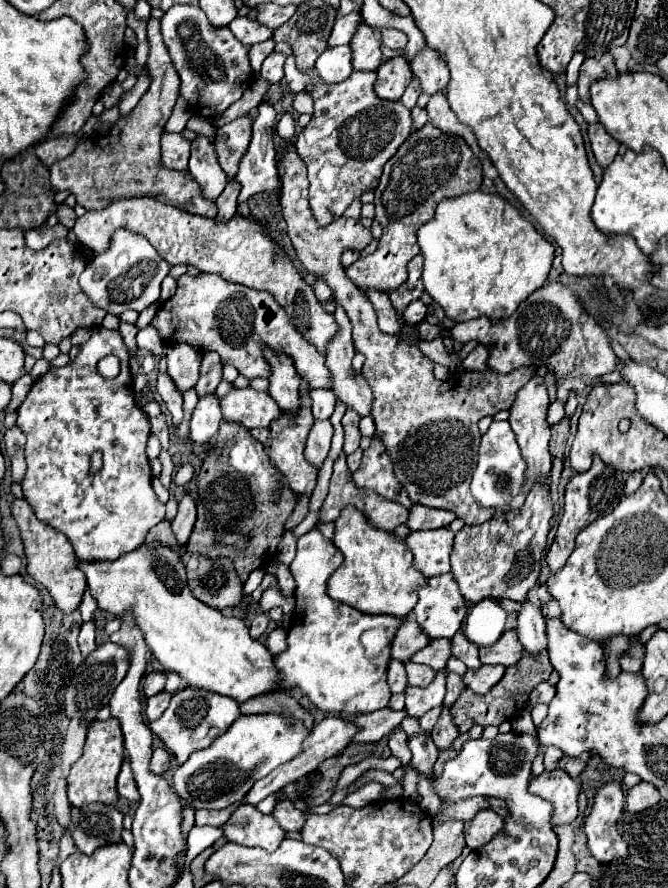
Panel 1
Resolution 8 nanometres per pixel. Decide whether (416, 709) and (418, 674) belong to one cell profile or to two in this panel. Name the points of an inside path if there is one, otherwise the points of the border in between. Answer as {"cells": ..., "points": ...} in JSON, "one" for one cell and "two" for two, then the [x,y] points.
{"cells":"two","points":[[408,686],[421,688],[428,686],[435,679],[436,671]]}

